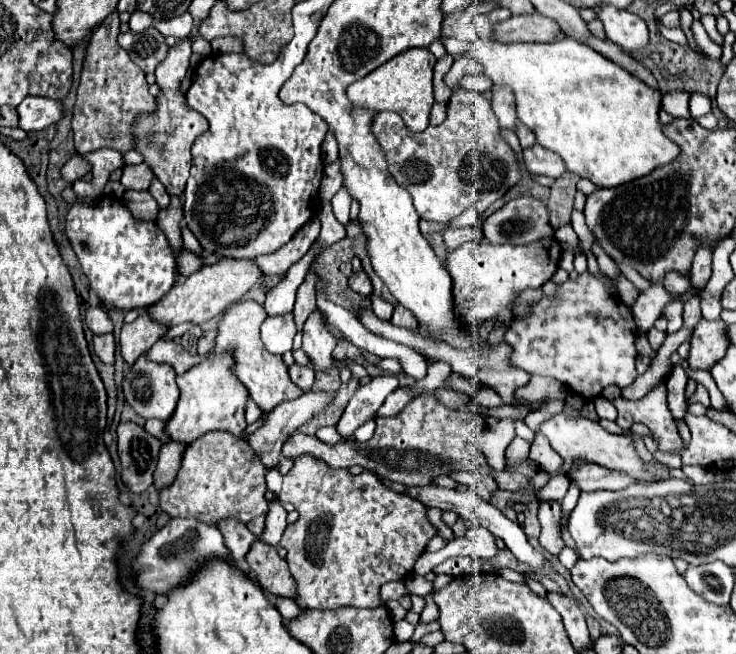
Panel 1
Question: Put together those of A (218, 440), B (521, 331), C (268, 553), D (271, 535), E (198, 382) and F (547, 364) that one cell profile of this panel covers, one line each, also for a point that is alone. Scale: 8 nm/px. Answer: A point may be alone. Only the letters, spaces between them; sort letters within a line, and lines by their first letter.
A
B F
C
D
E

